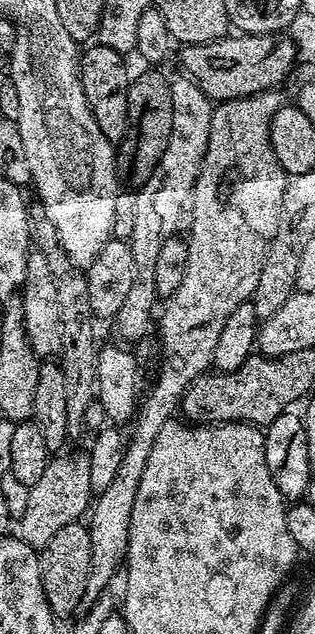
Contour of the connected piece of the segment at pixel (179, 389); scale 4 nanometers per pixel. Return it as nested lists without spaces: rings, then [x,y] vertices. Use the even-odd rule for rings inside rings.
[[[278,90],[262,91],[256,95],[249,97],[241,97],[240,99],[225,99],[222,100],[213,110],[211,120],[209,121],[209,139],[208,148],[205,149],[204,160],[201,161],[200,173],[195,181],[194,191],[190,194],[189,203],[189,219],[191,215],[191,235],[186,236],[187,241],[187,256],[183,265],[183,276],[181,277],[181,285],[177,285],[177,289],[166,300],[167,303],[163,307],[163,316],[158,316],[157,325],[159,321],[159,372],[155,375],[155,384],[151,388],[146,388],[145,394],[142,396],[141,402],[137,407],[137,414],[133,420],[133,428],[135,432],[129,435],[126,440],[123,456],[121,457],[121,465],[117,468],[117,477],[113,477],[113,485],[109,485],[109,489],[98,492],[97,498],[94,500],[93,506],[89,511],[89,526],[91,529],[91,564],[89,565],[89,577],[85,585],[85,593],[83,594],[84,604],[93,604],[104,592],[111,586],[111,578],[115,574],[120,574],[121,568],[124,566],[127,557],[127,542],[129,541],[129,517],[133,513],[133,501],[137,497],[137,485],[141,485],[141,473],[145,473],[145,461],[149,461],[149,449],[153,449],[153,441],[157,441],[157,433],[161,433],[161,425],[172,422],[171,415],[180,410],[183,395],[189,389],[189,385],[198,375],[204,374],[212,366],[211,358],[213,357],[213,349],[217,347],[217,337],[221,337],[221,329],[225,329],[225,321],[229,321],[229,313],[233,313],[233,309],[237,309],[237,305],[248,302],[252,298],[254,290],[257,289],[257,283],[260,280],[261,267],[264,264],[265,255],[269,251],[270,242],[273,241],[273,235],[277,230],[277,219],[281,212],[281,199],[285,194],[285,189],[289,176],[283,170],[283,166],[277,161],[277,155],[273,153],[271,145],[271,118],[279,111],[281,100],[279,100],[280,92]]]

